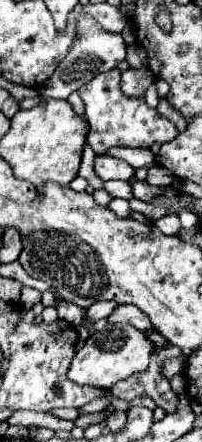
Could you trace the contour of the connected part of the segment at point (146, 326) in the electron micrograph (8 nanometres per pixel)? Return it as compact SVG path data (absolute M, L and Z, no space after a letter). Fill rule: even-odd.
M118 305L116 311L108 317L108 321L110 323L130 323L140 331L156 331L150 319L142 311L138 311L134 305Z

